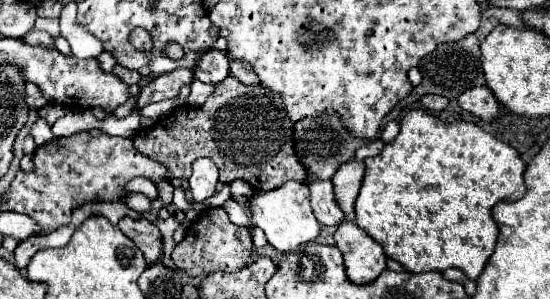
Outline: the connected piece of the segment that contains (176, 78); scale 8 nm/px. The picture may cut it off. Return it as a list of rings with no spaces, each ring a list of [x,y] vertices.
[[[176,68],[172,72],[166,72],[158,78],[154,78],[150,84],[146,84],[138,96],[138,108],[144,108],[146,104],[170,100],[178,96],[180,88],[184,84],[190,84],[194,80],[194,72],[188,68]]]

